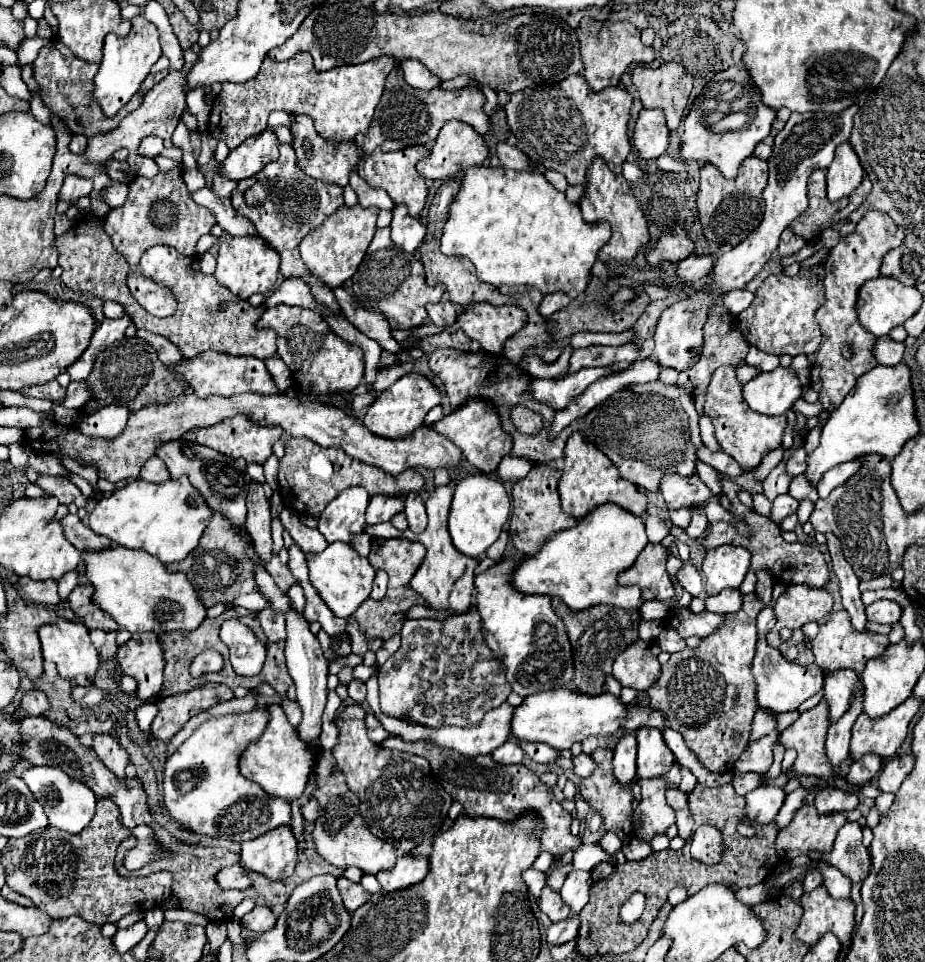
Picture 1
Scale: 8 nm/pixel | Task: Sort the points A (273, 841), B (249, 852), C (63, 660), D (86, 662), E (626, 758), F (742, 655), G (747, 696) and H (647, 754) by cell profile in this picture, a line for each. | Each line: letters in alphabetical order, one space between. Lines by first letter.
A B
C D
E
F G
H

